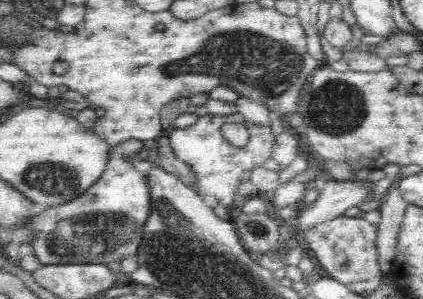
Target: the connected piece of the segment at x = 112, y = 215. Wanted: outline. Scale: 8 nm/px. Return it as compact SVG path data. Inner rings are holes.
M126 139L109 150L109 163L98 182L82 196L52 208L40 208L38 214L29 220L29 226L37 232L35 241L28 251L35 253L40 264L103 264L121 262L124 258L137 256L143 228L150 216L150 187L147 177L147 163L133 162L135 156L144 150L143 140Z

